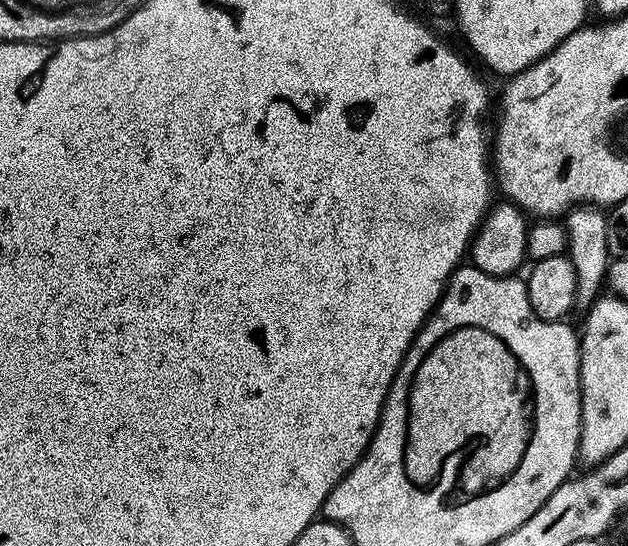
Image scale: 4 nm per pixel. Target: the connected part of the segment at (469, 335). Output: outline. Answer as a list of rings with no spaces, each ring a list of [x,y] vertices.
[[[460,324],[460,326],[452,328],[450,332],[446,332],[438,340],[438,346],[432,350],[430,358],[426,360],[426,364],[422,366],[422,370],[418,374],[418,382],[416,382],[416,388],[414,388],[414,398],[412,398],[412,404],[408,408],[408,418],[406,418],[406,426],[404,426],[404,446],[402,446],[404,448],[404,460],[406,460],[406,466],[408,466],[410,480],[418,486],[416,490],[420,490],[420,492],[432,492],[438,484],[442,484],[440,478],[444,474],[444,468],[446,466],[454,466],[452,468],[452,480],[454,480],[454,484],[448,490],[446,504],[456,508],[456,506],[462,506],[462,504],[478,504],[480,502],[480,508],[478,508],[480,512],[484,512],[486,508],[492,510],[492,498],[488,500],[488,496],[492,492],[504,488],[518,474],[518,470],[524,464],[526,454],[528,454],[528,450],[532,446],[532,438],[534,438],[534,432],[536,432],[536,422],[538,422],[538,392],[536,392],[534,380],[530,376],[530,370],[528,370],[526,362],[520,358],[520,354],[510,346],[510,342],[506,340],[506,336],[500,336],[492,328],[486,328],[486,326],[474,326],[474,328],[470,328],[468,324]]]

